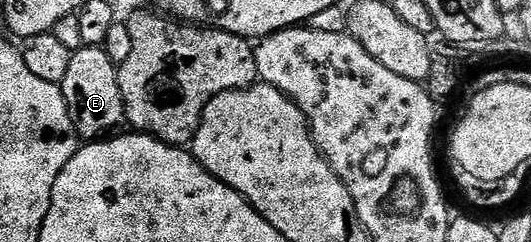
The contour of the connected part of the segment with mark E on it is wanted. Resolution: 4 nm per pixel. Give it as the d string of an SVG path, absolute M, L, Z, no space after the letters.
M83 46L73 52L68 61L68 73L60 86L79 140L98 141L113 132L110 131L113 127L123 126L126 110L120 93L118 67L102 47Z

